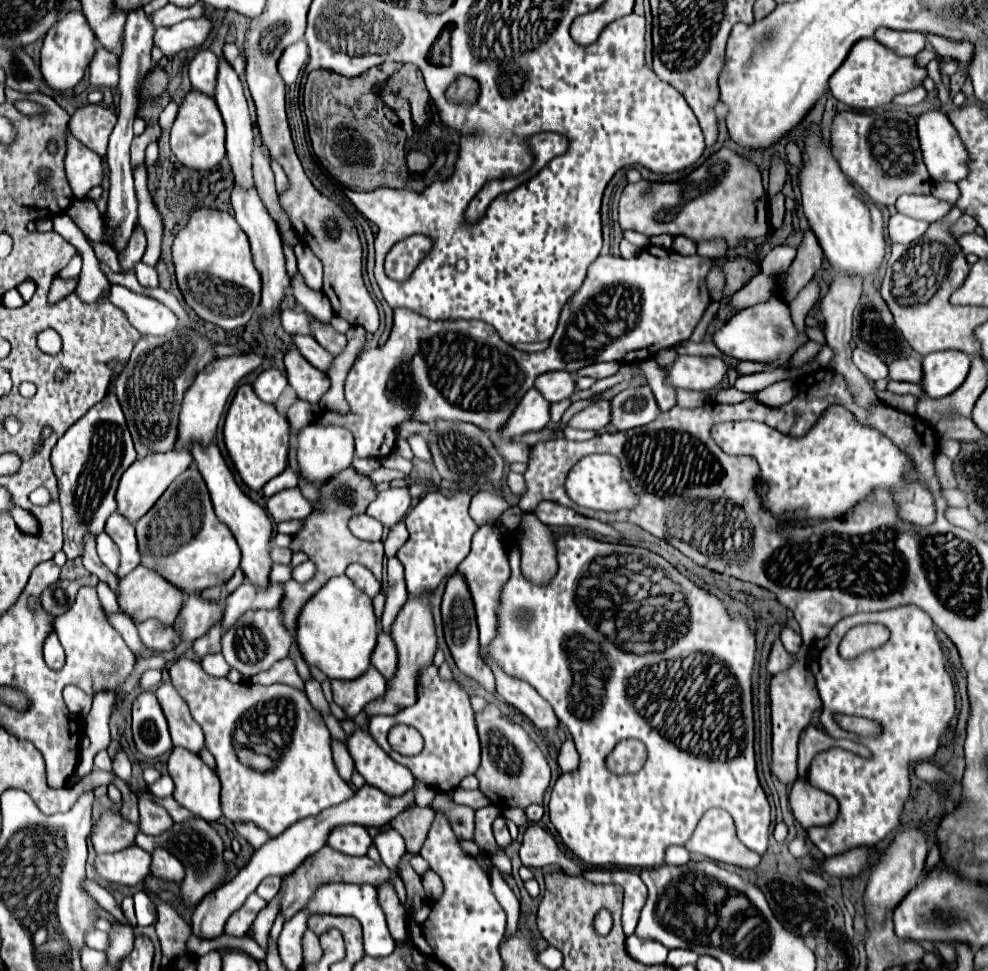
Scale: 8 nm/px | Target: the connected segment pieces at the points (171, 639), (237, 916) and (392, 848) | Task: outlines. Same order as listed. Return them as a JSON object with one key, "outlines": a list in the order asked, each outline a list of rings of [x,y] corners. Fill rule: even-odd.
{"outlines":[[[[146,620],[138,624],[138,632],[142,642],[154,650],[154,652],[164,652],[164,650],[172,650],[180,644],[180,636],[176,632],[174,626],[170,624],[162,624],[160,620]]],[[[250,894],[248,900],[244,902],[244,906],[240,910],[236,910],[228,918],[228,922],[226,922],[226,934],[230,934],[230,936],[246,936],[246,932],[250,930],[254,918],[258,916],[258,912],[262,908],[266,908],[266,902],[260,896]]],[[[388,828],[388,830],[380,832],[380,834],[374,838],[374,846],[378,848],[378,852],[380,852],[380,856],[382,856],[382,862],[384,862],[393,873],[397,874],[398,862],[400,862],[400,858],[406,854],[402,836],[398,836],[396,830]]]]}

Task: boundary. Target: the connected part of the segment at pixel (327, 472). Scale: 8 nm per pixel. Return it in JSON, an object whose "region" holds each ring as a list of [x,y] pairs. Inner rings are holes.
{"region":[[[318,422],[308,424],[298,432],[298,464],[304,478],[310,482],[324,482],[330,476],[342,472],[352,464],[354,458],[354,436],[348,428],[322,426]]]}

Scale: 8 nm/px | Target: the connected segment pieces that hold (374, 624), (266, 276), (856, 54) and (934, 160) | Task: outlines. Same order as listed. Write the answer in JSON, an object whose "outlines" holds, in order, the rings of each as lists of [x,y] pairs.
{"outlines":[[[[338,576],[326,582],[326,586],[314,594],[306,606],[300,612],[300,620],[298,620],[298,632],[296,632],[296,642],[298,648],[304,656],[304,660],[312,666],[318,666],[330,680],[338,678],[338,680],[356,680],[358,676],[362,676],[366,672],[366,668],[370,666],[370,656],[376,648],[378,642],[378,618],[374,616],[374,608],[372,608],[372,598],[366,596],[360,588],[354,586],[354,582],[348,576]]],[[[236,184],[232,190],[232,208],[236,212],[238,224],[250,238],[254,264],[262,272],[262,302],[260,302],[260,306],[264,310],[264,314],[272,314],[280,306],[280,302],[290,286],[290,276],[286,274],[286,268],[284,268],[284,254],[282,254],[282,240],[280,240],[278,226],[272,220],[270,212],[266,210],[256,188],[238,188],[238,184]]],[[[864,38],[854,44],[844,64],[830,78],[830,92],[836,100],[848,104],[858,110],[872,110],[884,104],[890,104],[898,92],[906,92],[918,84],[922,84],[926,76],[926,68],[920,68],[914,58],[898,56],[890,52],[890,48],[878,44],[874,38]]],[[[924,112],[918,116],[918,138],[920,138],[920,148],[924,156],[924,164],[932,176],[934,182],[960,182],[968,176],[970,172],[970,156],[966,152],[966,146],[962,146],[962,138],[958,130],[952,126],[948,116],[944,112]]]]}

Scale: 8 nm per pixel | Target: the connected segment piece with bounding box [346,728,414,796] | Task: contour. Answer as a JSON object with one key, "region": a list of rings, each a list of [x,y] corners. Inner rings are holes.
{"region":[[[356,728],[356,732],[346,738],[346,748],[354,758],[356,770],[370,786],[382,790],[384,794],[400,796],[414,786],[412,772],[406,766],[390,760],[390,756],[386,756],[386,752],[374,744],[374,738],[366,728]]]}

